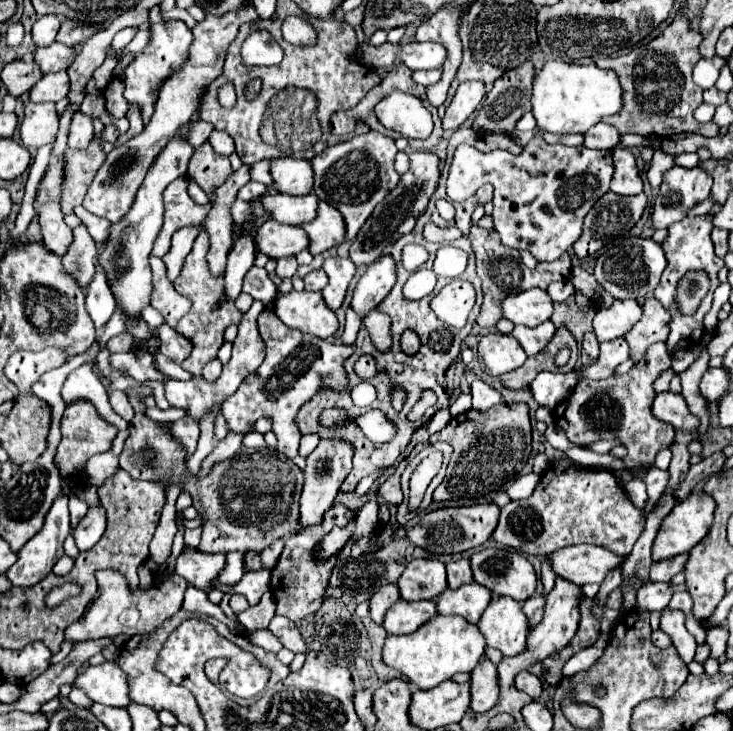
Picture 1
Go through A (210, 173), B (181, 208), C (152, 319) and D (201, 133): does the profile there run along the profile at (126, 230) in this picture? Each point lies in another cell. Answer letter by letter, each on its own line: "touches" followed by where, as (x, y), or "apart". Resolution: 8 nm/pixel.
A: touches (188, 161)
B: touches (163, 202)
C: touches (142, 308)
D: touches (185, 138)

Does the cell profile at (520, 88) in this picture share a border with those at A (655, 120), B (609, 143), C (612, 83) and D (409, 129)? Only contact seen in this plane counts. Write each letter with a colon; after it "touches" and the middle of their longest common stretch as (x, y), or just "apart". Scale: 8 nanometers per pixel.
A: apart
B: apart
C: touches (531, 92)
D: apart

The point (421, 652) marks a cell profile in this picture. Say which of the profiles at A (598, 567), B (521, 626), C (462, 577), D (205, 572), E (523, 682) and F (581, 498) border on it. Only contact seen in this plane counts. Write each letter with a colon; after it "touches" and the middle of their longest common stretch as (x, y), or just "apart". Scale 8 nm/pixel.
A: apart
B: touches (482, 634)
C: apart
D: apart
E: apart
F: apart

